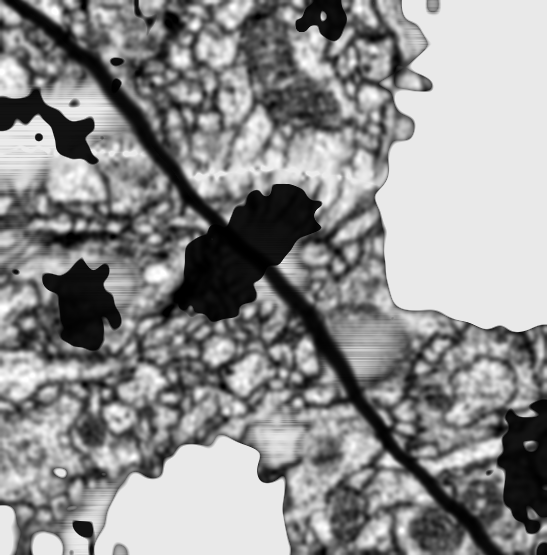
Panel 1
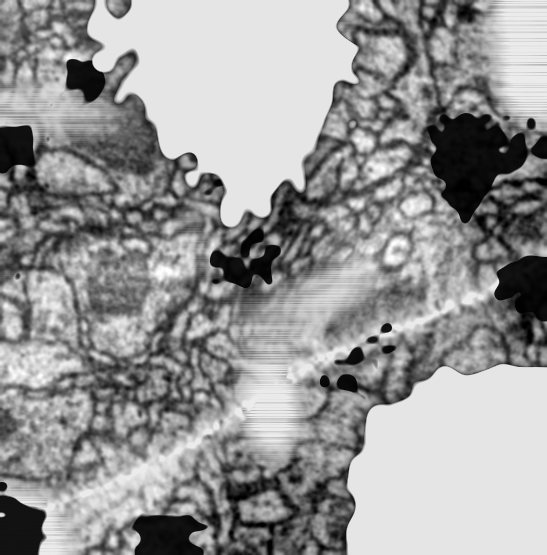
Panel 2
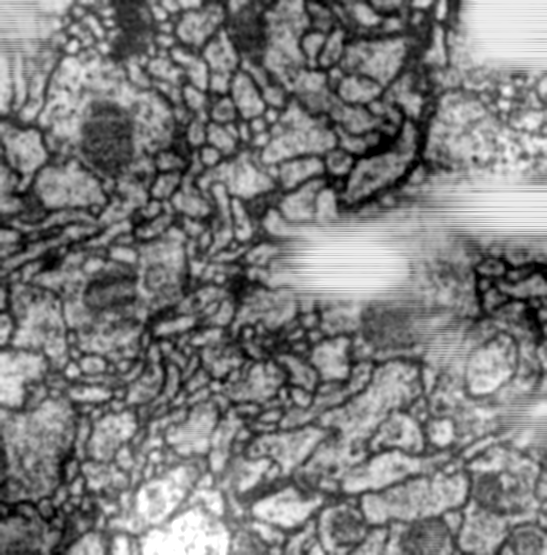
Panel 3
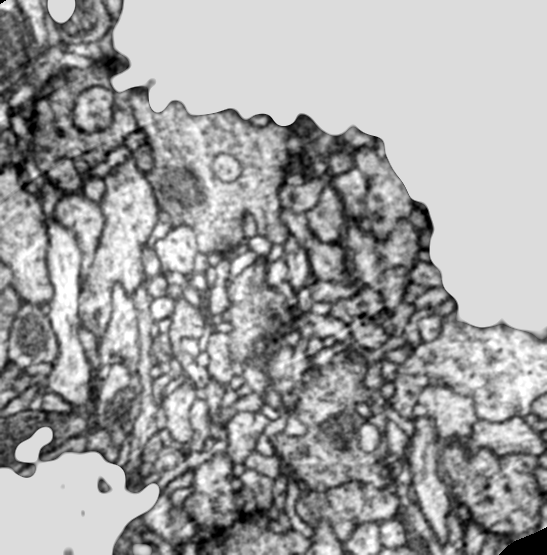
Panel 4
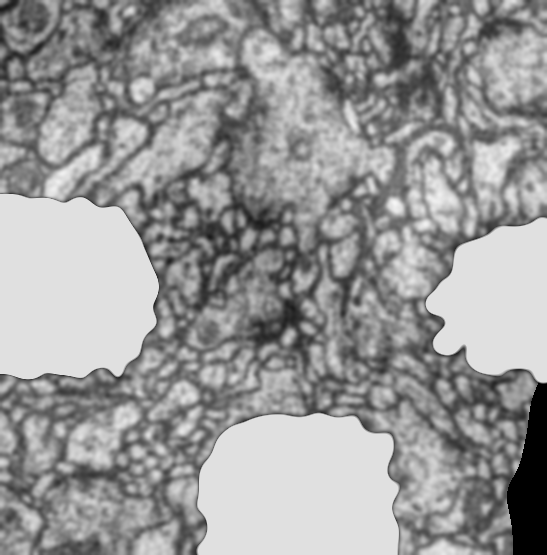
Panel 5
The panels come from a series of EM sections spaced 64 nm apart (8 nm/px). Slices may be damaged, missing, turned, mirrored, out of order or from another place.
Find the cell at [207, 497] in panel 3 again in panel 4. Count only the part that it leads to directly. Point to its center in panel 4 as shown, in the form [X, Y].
[98, 442]

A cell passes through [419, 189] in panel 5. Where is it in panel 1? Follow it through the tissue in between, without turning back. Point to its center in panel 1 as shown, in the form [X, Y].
[362, 138]

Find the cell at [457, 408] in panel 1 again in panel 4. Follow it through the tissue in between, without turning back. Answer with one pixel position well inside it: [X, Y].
[94, 108]

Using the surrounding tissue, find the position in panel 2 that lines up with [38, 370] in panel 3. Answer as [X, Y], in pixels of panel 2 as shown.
[55, 358]

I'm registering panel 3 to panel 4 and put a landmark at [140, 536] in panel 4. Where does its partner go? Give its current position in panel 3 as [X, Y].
[103, 516]

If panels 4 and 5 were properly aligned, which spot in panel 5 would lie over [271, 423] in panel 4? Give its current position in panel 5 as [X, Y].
[202, 401]

